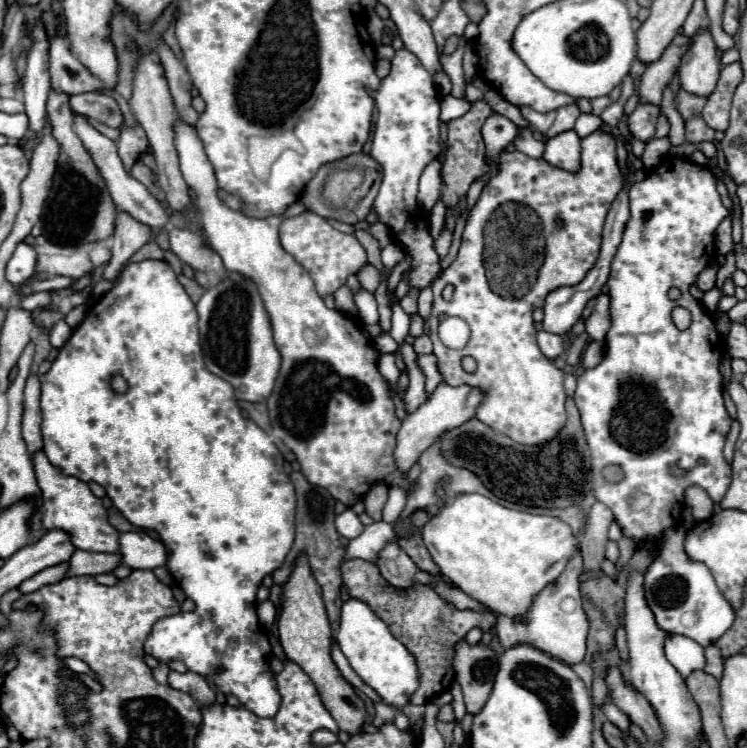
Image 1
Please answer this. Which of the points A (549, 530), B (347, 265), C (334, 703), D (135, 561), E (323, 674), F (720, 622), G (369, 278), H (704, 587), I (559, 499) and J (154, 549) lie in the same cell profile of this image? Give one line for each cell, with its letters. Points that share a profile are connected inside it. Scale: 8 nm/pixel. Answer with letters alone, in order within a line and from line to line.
A
B
C E
D J
F H
G
I

